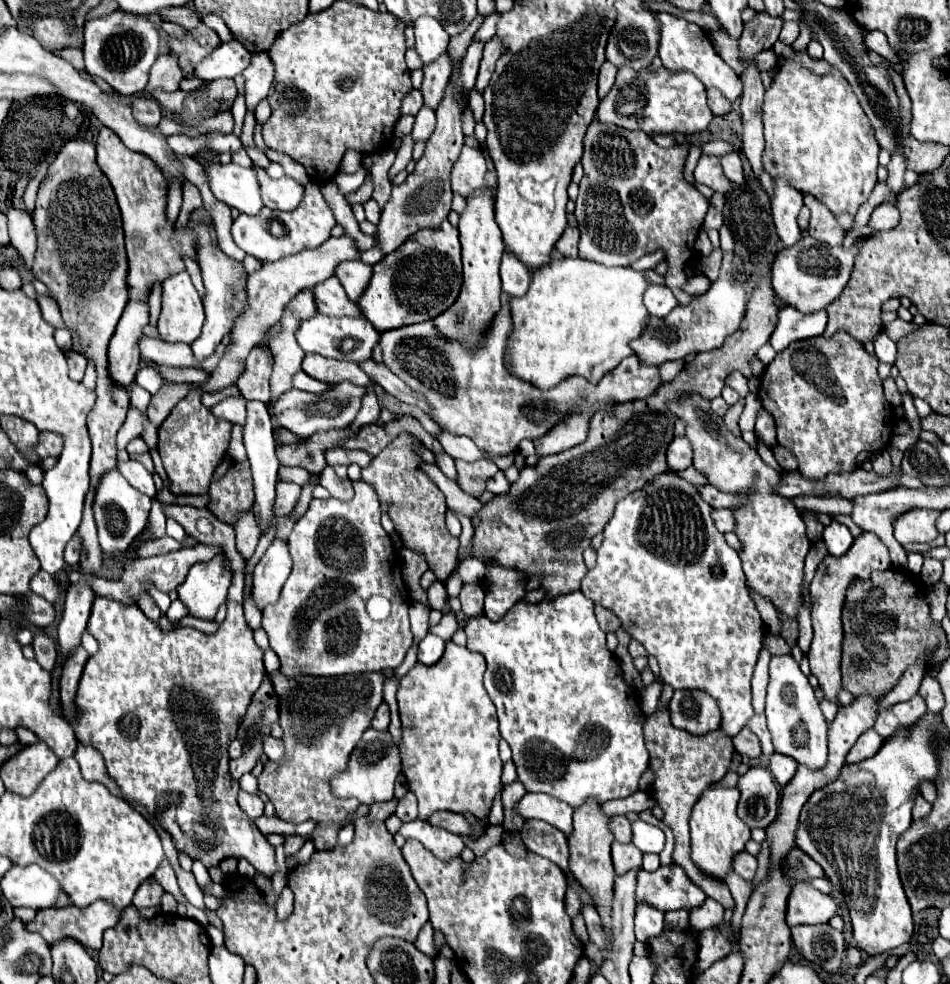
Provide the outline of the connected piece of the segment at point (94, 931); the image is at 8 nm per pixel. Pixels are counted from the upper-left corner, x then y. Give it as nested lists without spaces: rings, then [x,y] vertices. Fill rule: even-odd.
[[[98,900],[98,902],[90,904],[88,908],[66,906],[66,908],[46,908],[46,910],[38,910],[36,918],[26,924],[26,930],[28,932],[38,932],[48,942],[48,946],[54,946],[56,940],[60,940],[64,936],[70,936],[70,938],[78,940],[84,948],[100,950],[104,930],[106,928],[112,928],[118,922],[118,916],[120,916],[120,910],[116,910],[110,904]]]

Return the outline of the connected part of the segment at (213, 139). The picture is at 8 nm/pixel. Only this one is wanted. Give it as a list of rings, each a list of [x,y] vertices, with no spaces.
[[[208,132],[206,138],[208,138],[208,148],[210,148],[212,152],[216,152],[216,154],[220,154],[220,152],[230,152],[230,154],[232,154],[232,152],[236,152],[236,150],[242,146],[240,138],[234,136],[234,134]]]

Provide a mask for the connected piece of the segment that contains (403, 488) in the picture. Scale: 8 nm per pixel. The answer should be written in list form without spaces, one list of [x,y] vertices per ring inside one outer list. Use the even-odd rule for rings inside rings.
[[[400,432],[374,460],[368,468],[362,470],[362,480],[370,482],[380,502],[388,504],[388,516],[394,522],[396,532],[402,536],[404,546],[426,556],[430,570],[438,576],[438,580],[446,580],[450,572],[458,566],[458,538],[450,536],[444,526],[446,502],[440,488],[418,468],[422,458],[416,456],[412,444],[416,438],[410,432]]]

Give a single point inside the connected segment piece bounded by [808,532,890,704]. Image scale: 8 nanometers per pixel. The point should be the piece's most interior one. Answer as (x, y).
(834, 575)

